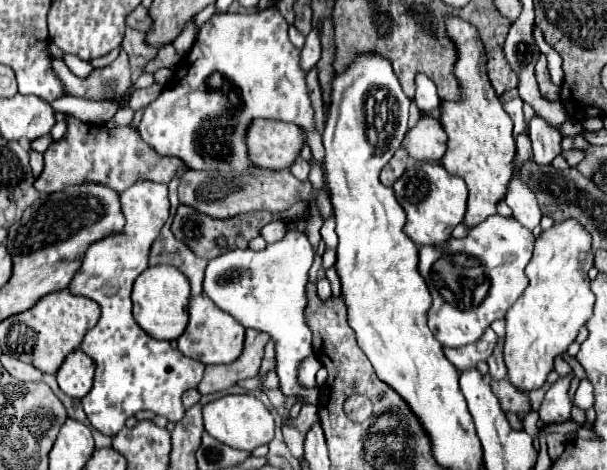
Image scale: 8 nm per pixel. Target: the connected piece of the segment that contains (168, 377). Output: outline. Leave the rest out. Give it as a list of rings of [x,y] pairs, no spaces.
[[[140,179],[120,195],[120,201],[126,217],[124,233],[94,243],[86,251],[84,263],[68,287],[72,293],[96,301],[102,309],[98,323],[100,329],[86,333],[80,349],[96,363],[94,385],[90,393],[82,397],[82,407],[92,427],[106,435],[116,435],[126,419],[134,417],[138,411],[152,411],[154,415],[178,423],[184,417],[180,401],[182,393],[196,387],[206,369],[204,363],[172,349],[168,341],[158,341],[146,335],[132,317],[132,283],[148,267],[150,245],[168,219],[168,185]]]

